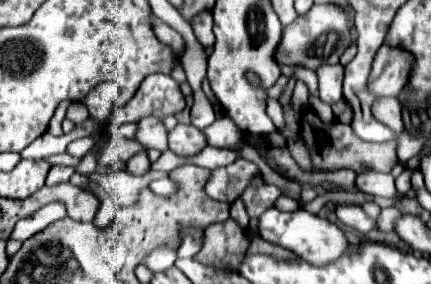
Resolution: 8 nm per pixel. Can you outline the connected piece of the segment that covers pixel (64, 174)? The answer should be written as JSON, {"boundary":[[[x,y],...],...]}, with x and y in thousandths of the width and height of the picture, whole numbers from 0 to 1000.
{"boundary":[[[121,585],[107,627],[107,648],[139,648],[139,641],[158,641],[162,620],[172,613],[172,592],[158,585]]]}

